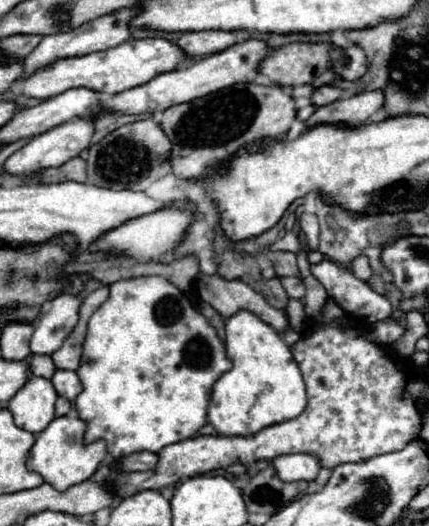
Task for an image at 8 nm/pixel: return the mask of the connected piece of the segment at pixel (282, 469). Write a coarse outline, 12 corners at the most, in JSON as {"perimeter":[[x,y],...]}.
{"perimeter":[[309,453],[269,461],[283,481],[313,481],[321,469]]}

